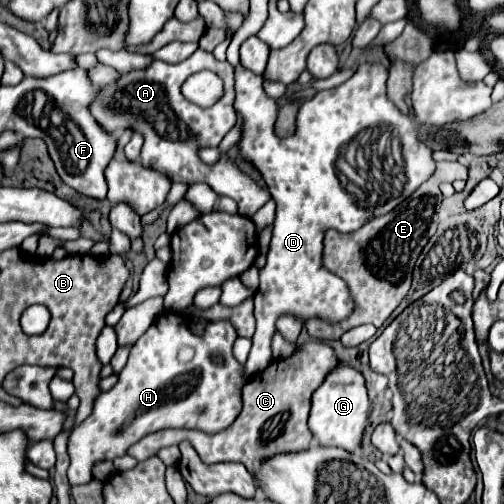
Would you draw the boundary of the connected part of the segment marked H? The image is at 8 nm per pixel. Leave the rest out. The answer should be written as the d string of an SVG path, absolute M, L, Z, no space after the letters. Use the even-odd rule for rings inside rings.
M170 311L160 315L134 343L118 383L98 395L92 415L72 431L68 441L70 483L88 483L96 463L126 455L130 445L150 433L162 429L200 429L212 435L228 429L242 411L242 387L249 380L243 375L243 365L232 355L234 339L234 327L224 321L212 321L198 337L190 333L184 317ZM186 349L194 351L192 359L180 357ZM214 351L220 351L224 365L212 363Z

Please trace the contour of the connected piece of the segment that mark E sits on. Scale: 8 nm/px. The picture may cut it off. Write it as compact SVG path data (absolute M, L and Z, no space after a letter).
M460 163L438 165L436 177L430 177L426 183L422 183L408 199L404 199L390 213L368 221L362 229L354 233L340 233L336 229L328 229L324 233L324 255L322 255L324 267L334 275L340 275L348 283L352 297L356 299L356 311L352 313L350 319L338 325L328 325L318 319L308 321L306 329L312 339L316 341L340 339L348 329L364 323L382 327L382 323L390 317L390 313L408 295L412 287L414 265L428 239L436 233L438 227L436 201L438 197L442 197L438 185L442 181L452 181L454 177L464 179L464 173L468 175L468 169Z

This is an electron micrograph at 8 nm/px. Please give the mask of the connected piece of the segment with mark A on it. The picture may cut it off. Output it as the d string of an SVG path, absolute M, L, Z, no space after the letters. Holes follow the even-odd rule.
M196 49L182 63L170 65L154 59L144 69L134 69L118 75L114 83L100 87L96 99L90 103L88 109L96 123L100 123L100 127L104 127L104 131L108 131L112 137L126 129L132 129L134 133L140 133L144 137L142 145L144 167L160 171L172 183L184 185L206 183L218 195L232 197L240 207L240 215L248 215L251 218L270 199L268 189L246 176L238 167L236 160L231 159L227 153L223 153L214 165L202 163L196 153L198 145L218 147L224 135L234 127L236 113L232 103L234 103L234 67L228 61L226 63L216 61L212 53ZM202 69L214 71L224 81L224 97L208 109L192 105L180 93L180 85L186 81L186 77Z

